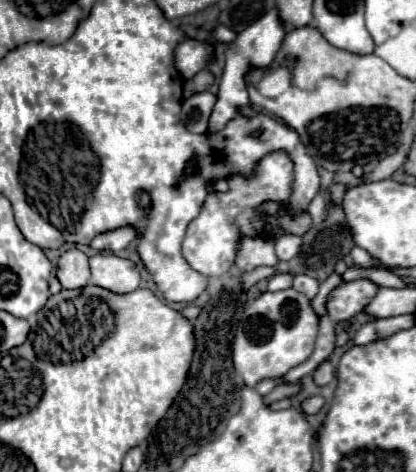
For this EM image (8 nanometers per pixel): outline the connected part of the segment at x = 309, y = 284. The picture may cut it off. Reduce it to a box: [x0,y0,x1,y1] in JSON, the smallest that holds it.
[291,274,319,298]

